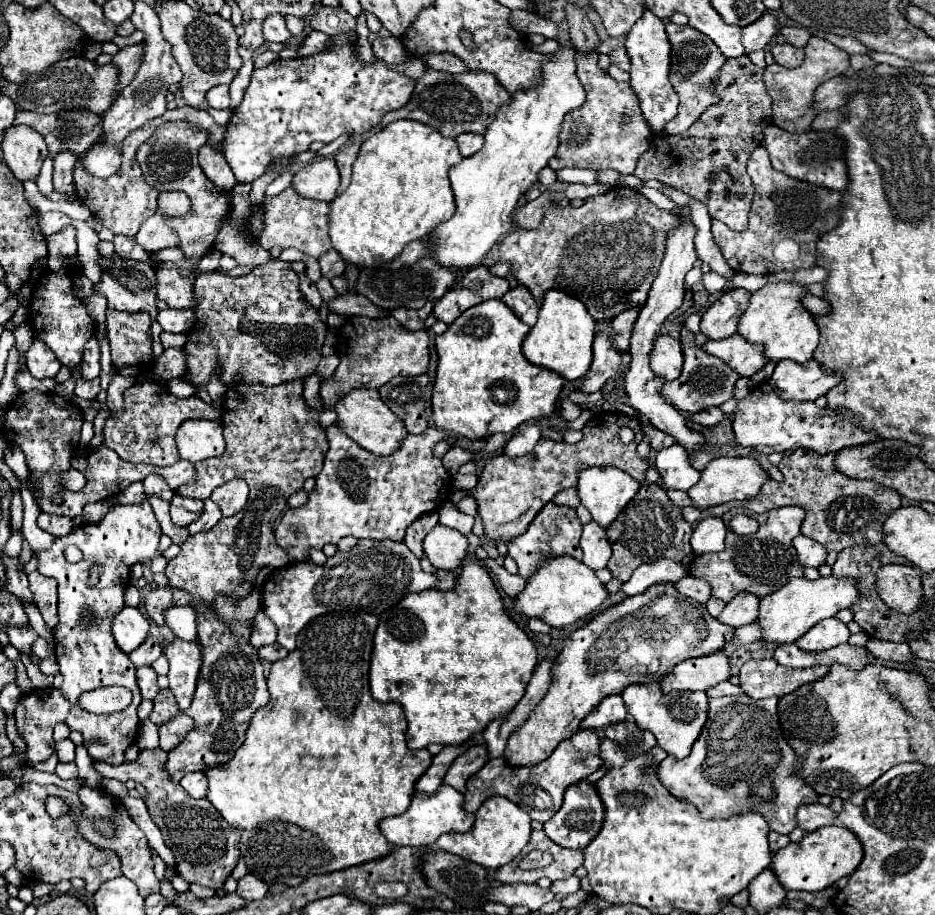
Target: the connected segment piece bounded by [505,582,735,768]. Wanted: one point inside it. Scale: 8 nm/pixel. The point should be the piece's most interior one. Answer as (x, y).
(595, 662)

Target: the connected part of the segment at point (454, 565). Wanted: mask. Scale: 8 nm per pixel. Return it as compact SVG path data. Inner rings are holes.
M437 524L423 540L423 552L429 556L431 564L435 568L443 570L457 570L463 564L463 558L467 556L467 536Z

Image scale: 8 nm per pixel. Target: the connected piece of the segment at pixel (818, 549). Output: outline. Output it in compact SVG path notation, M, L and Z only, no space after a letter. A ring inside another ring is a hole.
M799 534L793 540L793 546L795 546L797 558L803 566L815 566L817 568L817 566L825 564L827 550L819 542L813 542L813 538L803 538L803 534Z

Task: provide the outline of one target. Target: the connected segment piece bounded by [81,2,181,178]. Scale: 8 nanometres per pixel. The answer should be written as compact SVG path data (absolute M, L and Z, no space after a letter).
M137 2L135 10L131 14L131 22L135 24L135 28L145 32L145 56L143 56L141 70L137 72L133 82L119 92L113 106L101 116L103 134L101 134L99 142L91 150L87 150L85 156L81 158L83 168L97 178L109 178L111 174L115 174L119 170L119 166L121 166L121 142L127 138L129 132L133 132L135 128L141 128L145 122L149 122L165 112L165 106L167 106L165 92L167 92L169 84L181 80L179 64L175 62L175 58L171 54L169 42L165 42L165 38L161 34L159 18L157 18L155 10L145 2Z

